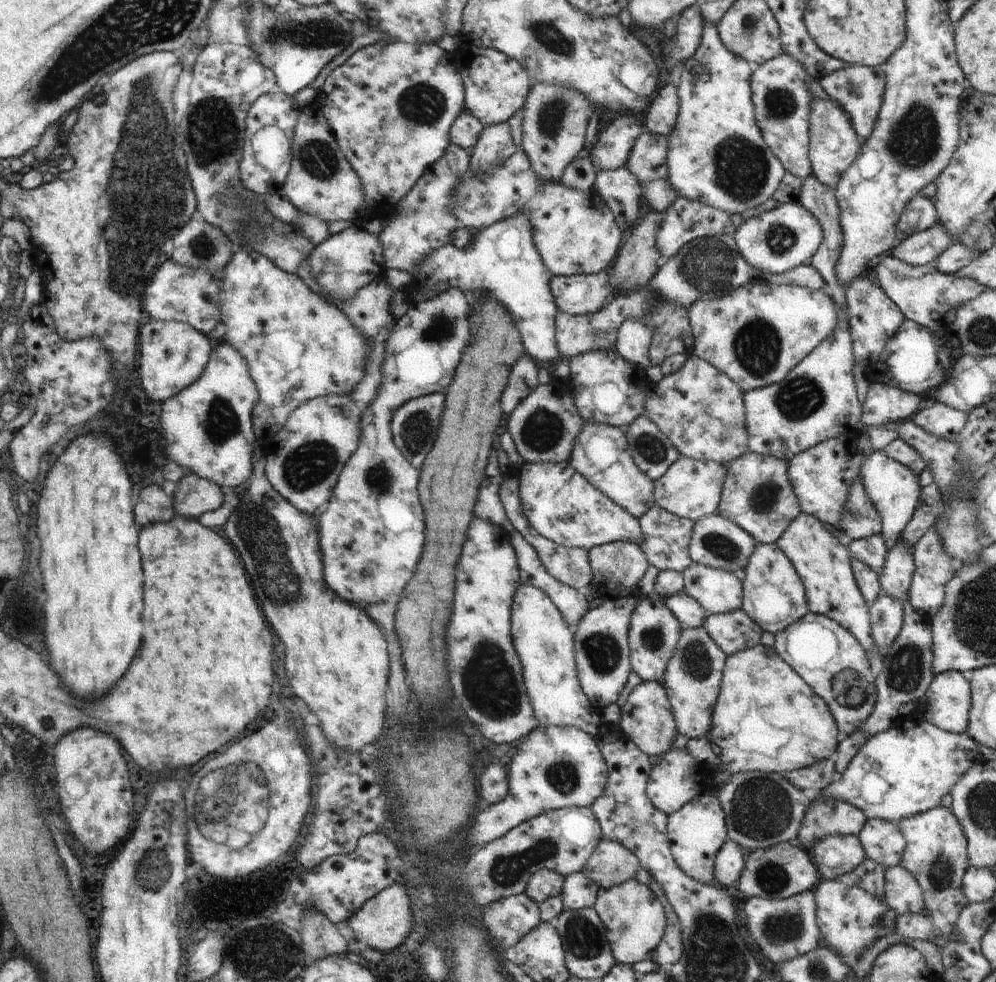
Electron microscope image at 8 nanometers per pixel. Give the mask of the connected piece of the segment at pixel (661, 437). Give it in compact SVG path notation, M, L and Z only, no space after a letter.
M640 415L634 422L631 422L625 435L632 460L643 474L653 481L662 478L670 465L681 457L671 440L646 415Z

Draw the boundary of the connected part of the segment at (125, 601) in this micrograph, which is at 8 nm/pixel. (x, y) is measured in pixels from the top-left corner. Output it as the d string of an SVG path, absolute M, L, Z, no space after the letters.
M84 434L80 438L76 438L74 442L68 441L64 454L58 458L58 462L52 466L52 470L48 472L48 478L44 480L44 490L42 496L38 500L36 506L36 528L38 528L38 536L40 536L40 544L42 544L42 552L40 552L40 570L44 576L44 590L46 590L46 604L44 604L44 614L46 614L46 646L50 650L50 664L56 670L56 674L64 680L64 684L80 698L96 698L102 696L130 666L130 660L136 656L138 648L140 648L140 640L142 640L142 610L144 610L144 602L142 602L142 584L144 584L144 574L142 574L142 566L140 566L140 554L138 554L138 528L136 528L136 520L132 514L132 482L128 478L128 472L124 470L124 462L122 458L116 454L110 436L104 434Z

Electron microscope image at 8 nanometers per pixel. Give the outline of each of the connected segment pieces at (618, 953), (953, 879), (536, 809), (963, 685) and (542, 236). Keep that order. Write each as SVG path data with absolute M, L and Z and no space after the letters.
M635 878L607 889L598 889L593 909L607 930L606 938L614 958L618 963L630 966L650 958L667 925L667 916L654 893Z
M943 806L930 809L916 816L896 823L905 836L907 845L903 859L899 862L903 869L916 877L924 893L925 914L929 916L929 926L898 926L900 935L918 940L936 940L944 944L940 936L953 937L960 912L969 904L962 894L962 878L968 871L967 844L960 823L950 809Z
M539 724L538 728L535 728L529 736L526 735L516 744L516 748L518 748L516 756L510 762L510 770L508 770L507 774L509 780L508 796L498 804L492 804L488 810L476 814L472 832L468 836L470 844L492 842L492 840L496 840L496 838L510 832L511 828L541 815L543 812L566 807L589 807L602 794L606 786L608 770L597 742L592 735L586 734L578 727L557 727Z
M958 671L934 676L918 706L925 721L956 734L967 733L970 708L970 684Z
M522 148L503 162L498 168L485 173L466 172L453 192L453 215L468 230L477 228L479 231L489 227L498 220L516 213L528 215L533 228L533 241L538 249L542 262L552 276L589 275L598 271L609 270L617 257L619 248L624 242L625 235L618 228L612 211L594 190L580 192L568 188L560 181L540 181L530 166L528 157Z

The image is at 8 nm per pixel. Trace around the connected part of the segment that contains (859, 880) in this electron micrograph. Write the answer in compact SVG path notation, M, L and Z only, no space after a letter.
M864 859L852 872L839 876L838 881L849 887L868 891L878 899L884 898L886 868L873 860Z

